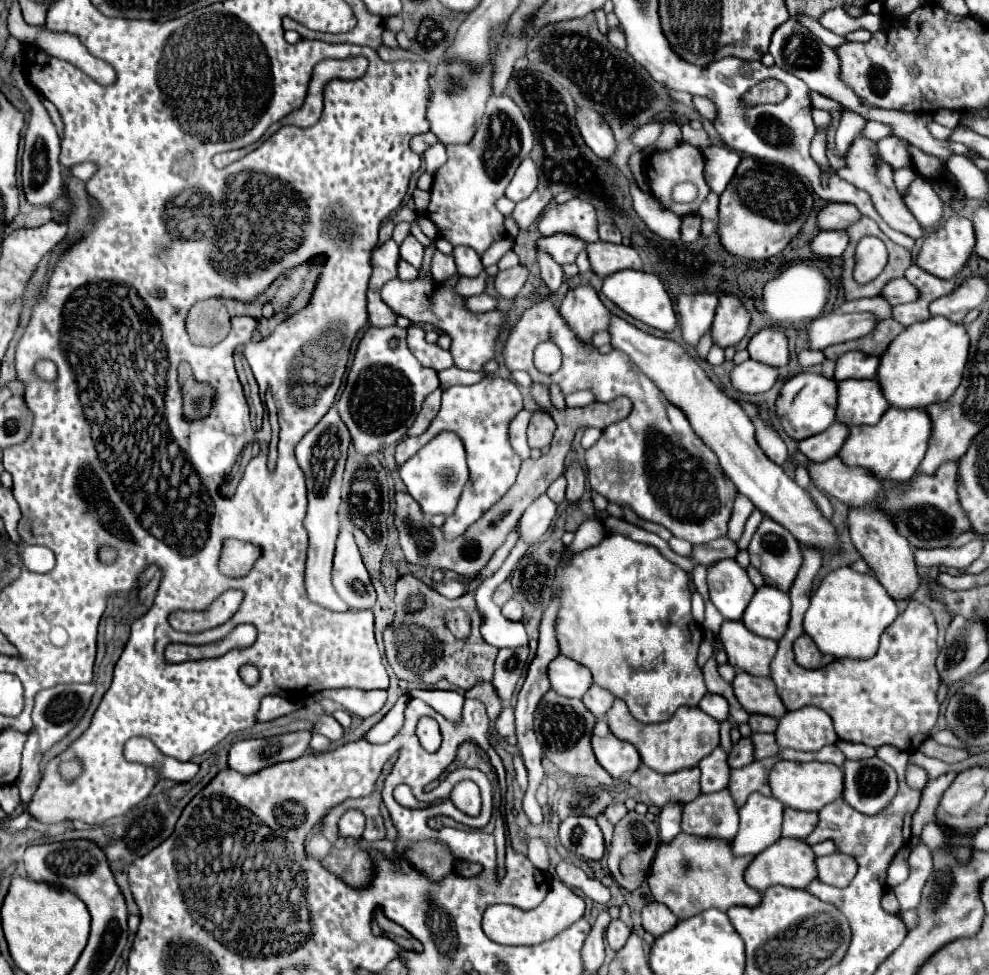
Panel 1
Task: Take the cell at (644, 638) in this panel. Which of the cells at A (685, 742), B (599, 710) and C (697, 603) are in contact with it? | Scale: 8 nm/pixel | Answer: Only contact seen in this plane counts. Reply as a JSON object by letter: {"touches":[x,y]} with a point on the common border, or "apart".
{"A":{"touches":[651,722]},"B":{"touches":[605,688]},"C":{"touches":[691,612]}}

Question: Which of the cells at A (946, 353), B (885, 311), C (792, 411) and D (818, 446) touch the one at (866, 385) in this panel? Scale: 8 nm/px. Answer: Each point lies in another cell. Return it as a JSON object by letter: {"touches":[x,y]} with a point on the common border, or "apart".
{"A":{"touches":[881,391]},"B":"apart","C":{"touches":[836,401]},"D":{"touches":[842,424]}}

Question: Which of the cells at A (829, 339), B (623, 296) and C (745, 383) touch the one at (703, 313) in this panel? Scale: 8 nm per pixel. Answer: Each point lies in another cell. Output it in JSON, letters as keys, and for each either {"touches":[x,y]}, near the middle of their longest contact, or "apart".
{"A":"apart","B":{"touches":[675,312]},"C":"apart"}

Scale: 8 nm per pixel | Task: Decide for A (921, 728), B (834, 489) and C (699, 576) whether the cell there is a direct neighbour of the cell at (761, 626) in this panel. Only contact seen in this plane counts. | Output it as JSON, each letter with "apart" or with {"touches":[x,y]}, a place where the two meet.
{"A":{"touches":[789,615]},"B":"apart","C":"apart"}

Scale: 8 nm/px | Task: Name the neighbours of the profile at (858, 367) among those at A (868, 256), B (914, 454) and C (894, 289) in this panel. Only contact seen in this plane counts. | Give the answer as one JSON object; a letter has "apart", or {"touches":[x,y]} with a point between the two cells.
{"A":"apart","B":"apart","C":"apart"}

